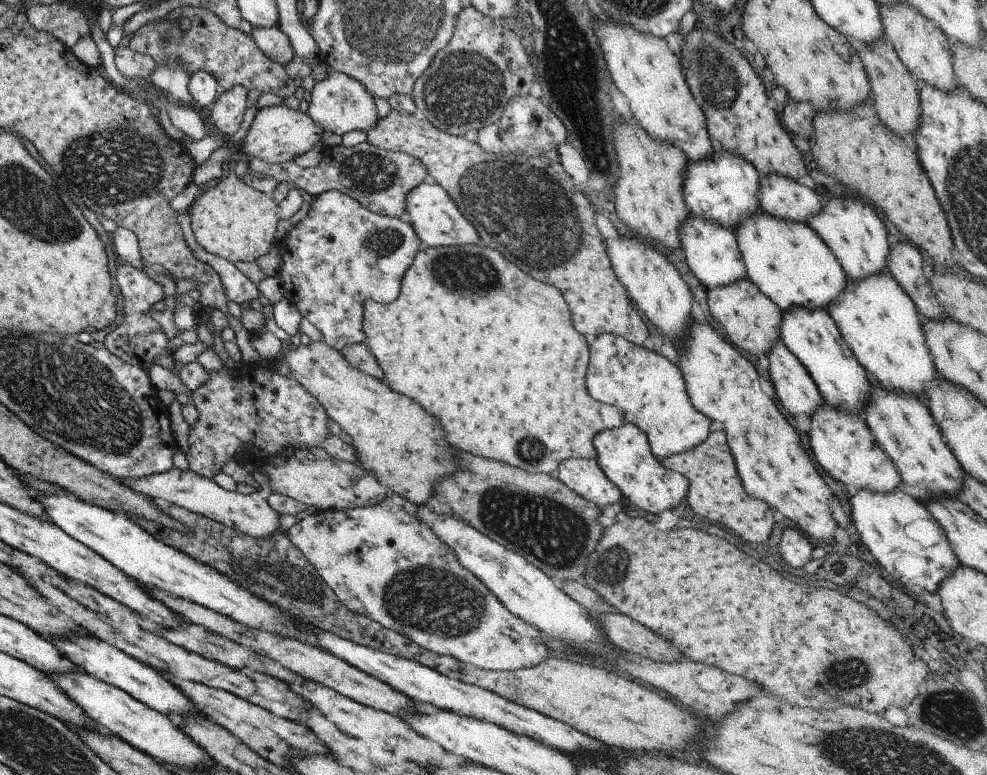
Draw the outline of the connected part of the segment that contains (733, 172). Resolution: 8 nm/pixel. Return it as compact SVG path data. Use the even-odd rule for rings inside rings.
M716 148L713 154L699 162L689 162L683 174L683 197L688 214L715 222L731 232L743 222L743 218L759 211L759 186L761 174L737 154L729 154Z

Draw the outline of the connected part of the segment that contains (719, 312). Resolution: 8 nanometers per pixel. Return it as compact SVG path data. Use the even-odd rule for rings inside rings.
M745 277L743 280L705 289L709 316L721 326L725 338L736 348L749 354L766 354L775 341L779 340L779 325L782 312L759 289Z

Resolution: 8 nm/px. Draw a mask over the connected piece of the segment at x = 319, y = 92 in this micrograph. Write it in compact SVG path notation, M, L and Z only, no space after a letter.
M327 68L327 78L317 82L310 91L306 114L317 124L325 135L342 136L347 132L371 130L377 123L377 114L373 97L365 88L351 77Z

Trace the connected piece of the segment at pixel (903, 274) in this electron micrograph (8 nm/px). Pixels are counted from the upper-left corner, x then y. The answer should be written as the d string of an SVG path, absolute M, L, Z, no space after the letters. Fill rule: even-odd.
M892 239L890 243L886 272L909 296L923 320L941 319L943 312L940 304L934 297L928 280L923 276L921 254L909 242Z

